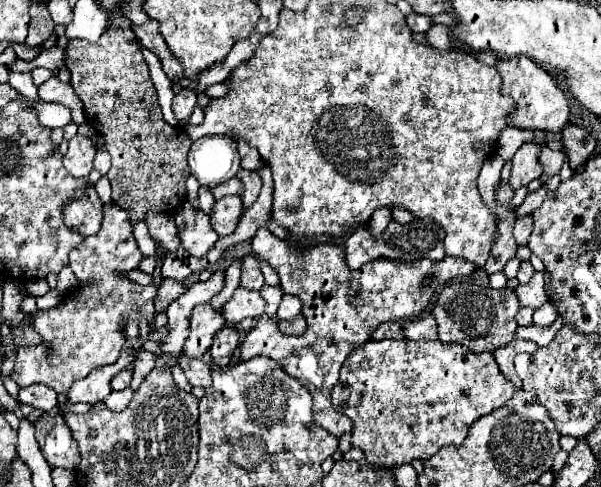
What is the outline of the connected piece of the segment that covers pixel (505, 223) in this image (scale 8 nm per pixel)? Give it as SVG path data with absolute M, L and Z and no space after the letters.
M496 206L499 237L493 245L490 257L484 269L491 275L502 271L508 260L516 256L518 244L512 238L512 228L514 228L514 210L504 212L502 206Z

